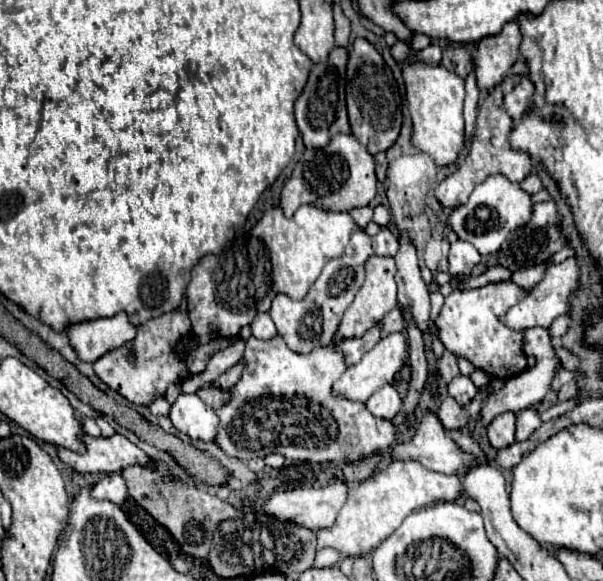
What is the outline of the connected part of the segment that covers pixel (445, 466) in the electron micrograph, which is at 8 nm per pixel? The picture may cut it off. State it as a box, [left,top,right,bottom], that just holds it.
[391,410,473,474]

